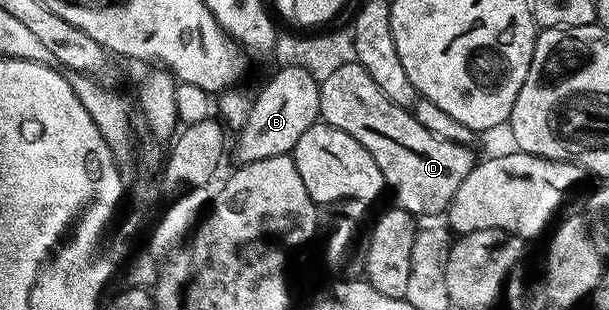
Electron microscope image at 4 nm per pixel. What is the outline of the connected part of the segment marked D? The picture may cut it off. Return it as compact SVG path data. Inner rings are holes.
M358 62L338 67L321 81L319 114L326 123L340 128L373 154L373 162L377 162L389 192L405 211L415 216L446 213L457 186L477 163L468 145L455 144L431 133L408 109L389 102Z

